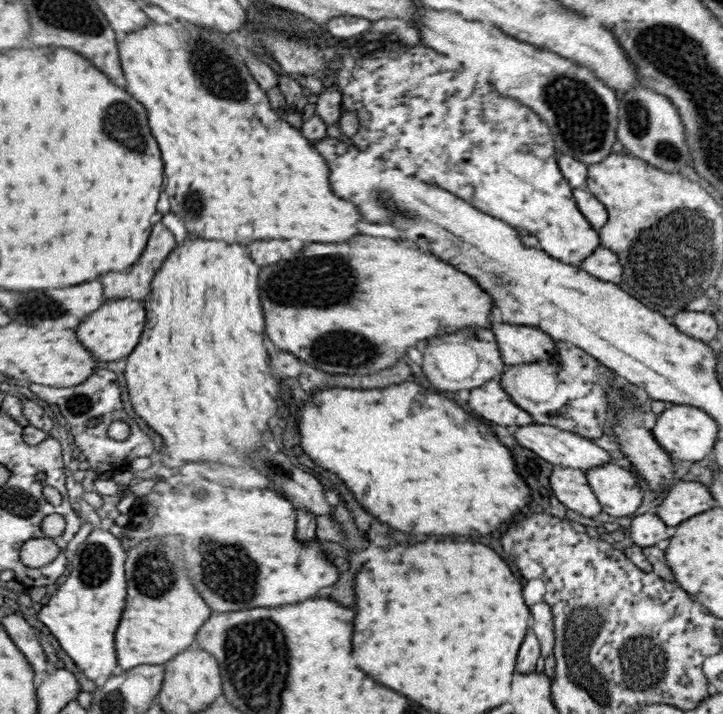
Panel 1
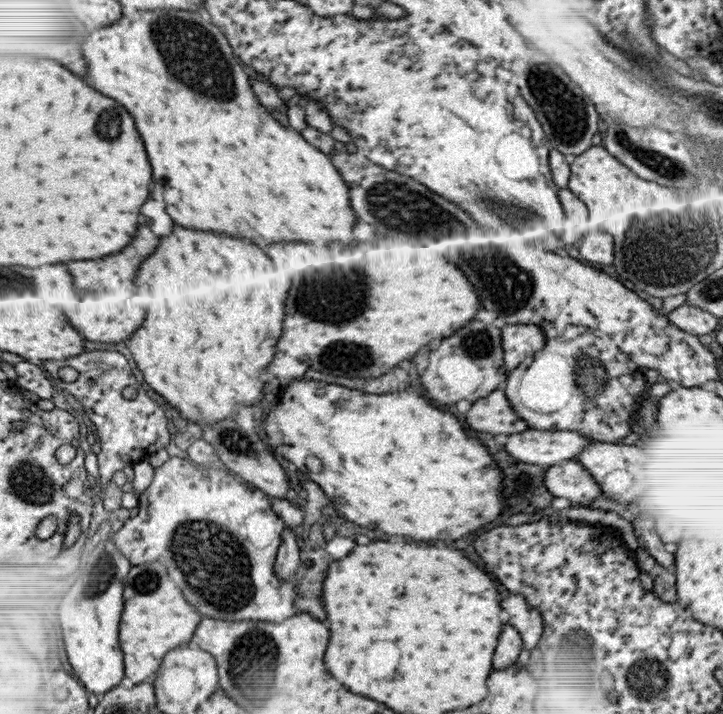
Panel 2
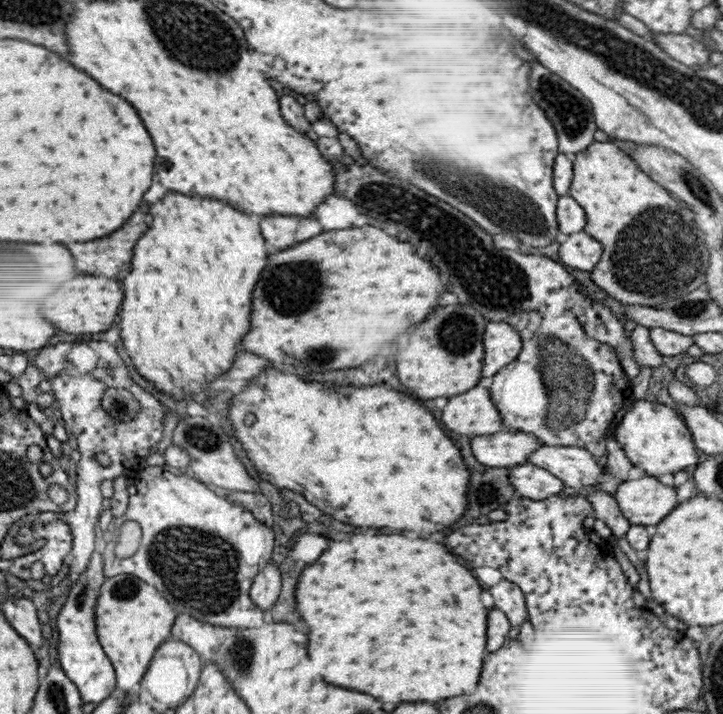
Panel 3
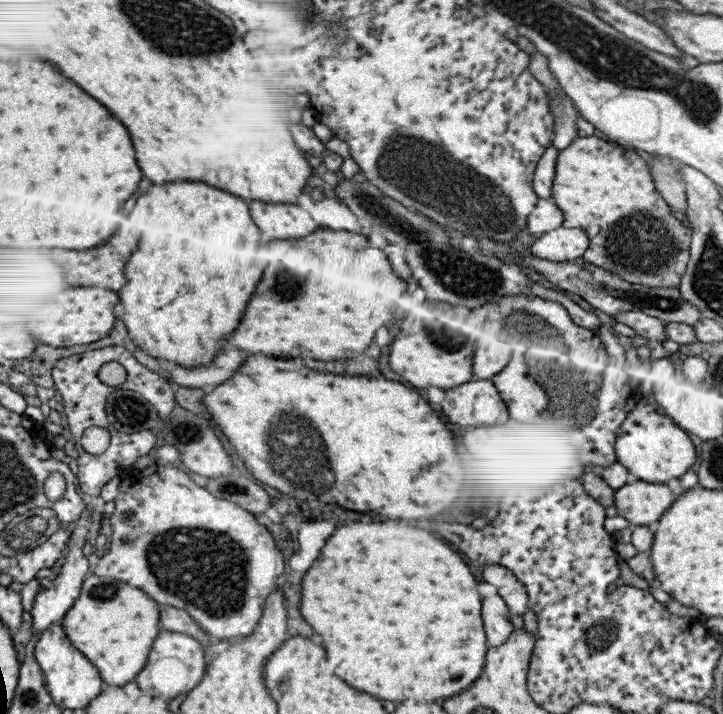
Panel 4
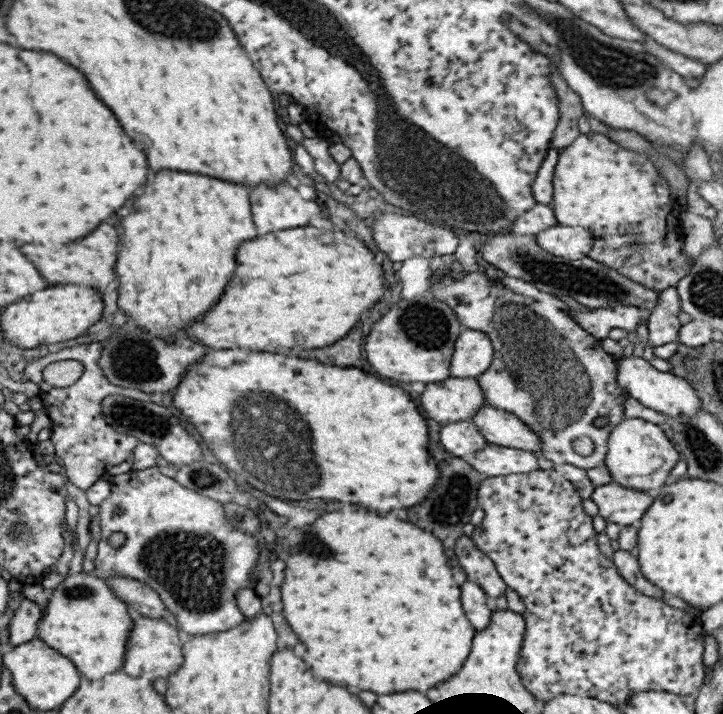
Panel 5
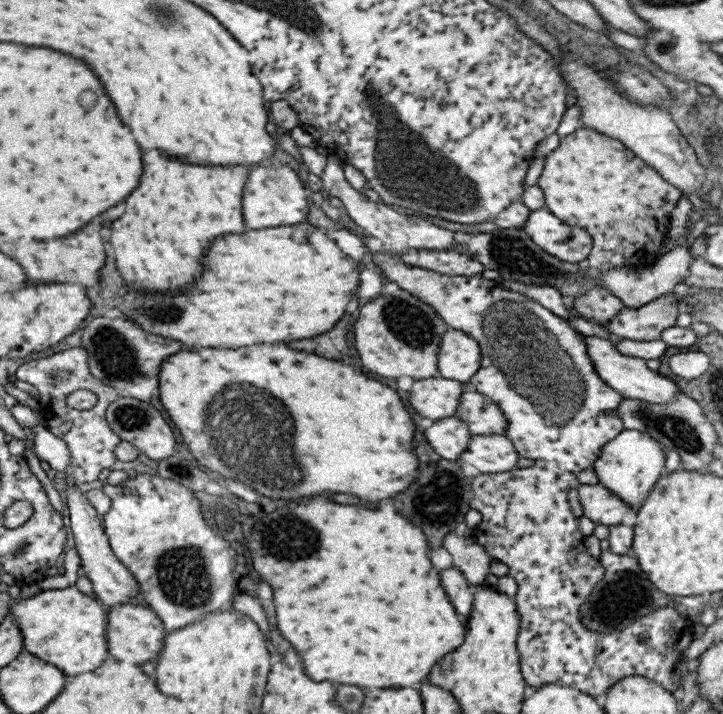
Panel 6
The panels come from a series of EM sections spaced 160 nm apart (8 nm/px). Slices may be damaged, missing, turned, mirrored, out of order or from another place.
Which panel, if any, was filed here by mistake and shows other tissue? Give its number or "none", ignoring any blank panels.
none

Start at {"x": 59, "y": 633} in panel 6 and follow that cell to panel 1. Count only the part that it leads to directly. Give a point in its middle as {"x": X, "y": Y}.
{"x": 162, "y": 612}

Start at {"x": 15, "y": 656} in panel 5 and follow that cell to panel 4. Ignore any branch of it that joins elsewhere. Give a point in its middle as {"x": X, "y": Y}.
{"x": 73, "y": 682}

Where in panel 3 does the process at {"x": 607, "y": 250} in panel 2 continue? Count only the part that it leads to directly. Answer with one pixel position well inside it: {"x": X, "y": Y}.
{"x": 582, "y": 252}

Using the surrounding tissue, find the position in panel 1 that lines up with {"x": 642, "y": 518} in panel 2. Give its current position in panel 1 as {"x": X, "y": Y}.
{"x": 623, "y": 518}

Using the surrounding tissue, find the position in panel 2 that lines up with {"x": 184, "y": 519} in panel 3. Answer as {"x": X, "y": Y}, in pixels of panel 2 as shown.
{"x": 192, "y": 511}

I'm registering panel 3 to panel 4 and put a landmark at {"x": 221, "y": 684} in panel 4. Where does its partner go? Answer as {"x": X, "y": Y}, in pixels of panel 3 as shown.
{"x": 207, "y": 683}

